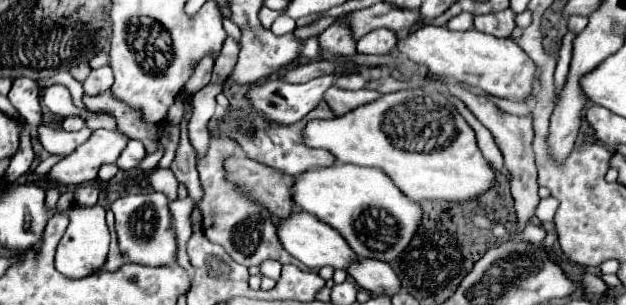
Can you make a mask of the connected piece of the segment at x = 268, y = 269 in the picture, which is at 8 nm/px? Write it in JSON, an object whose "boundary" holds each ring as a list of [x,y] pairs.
{"boundary":[[[266,260],[262,266],[260,266],[260,270],[262,270],[262,274],[264,276],[268,276],[268,278],[272,278],[272,280],[278,280],[280,278],[280,264],[278,262],[274,262],[274,260]]]}

